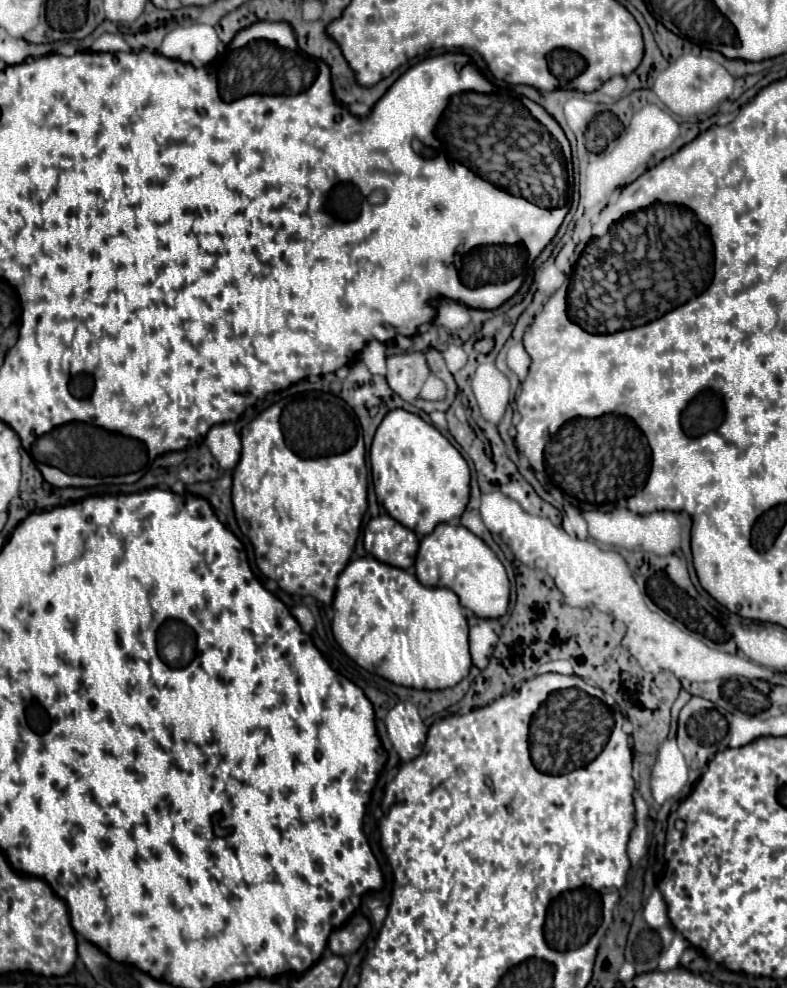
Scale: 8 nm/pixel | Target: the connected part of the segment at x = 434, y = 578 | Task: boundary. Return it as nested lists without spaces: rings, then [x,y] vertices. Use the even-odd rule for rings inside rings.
[[[440,523],[440,525],[436,525],[436,529],[430,535],[422,537],[420,539],[420,551],[416,555],[414,569],[416,569],[416,577],[420,579],[422,585],[426,585],[426,587],[446,587],[446,589],[452,589],[460,597],[460,603],[464,607],[468,607],[470,611],[474,611],[474,615],[478,615],[478,617],[498,619],[508,609],[510,581],[508,581],[508,575],[506,575],[504,565],[500,563],[500,559],[496,557],[496,553],[480,537],[476,537],[470,529],[466,529],[462,525]]]

